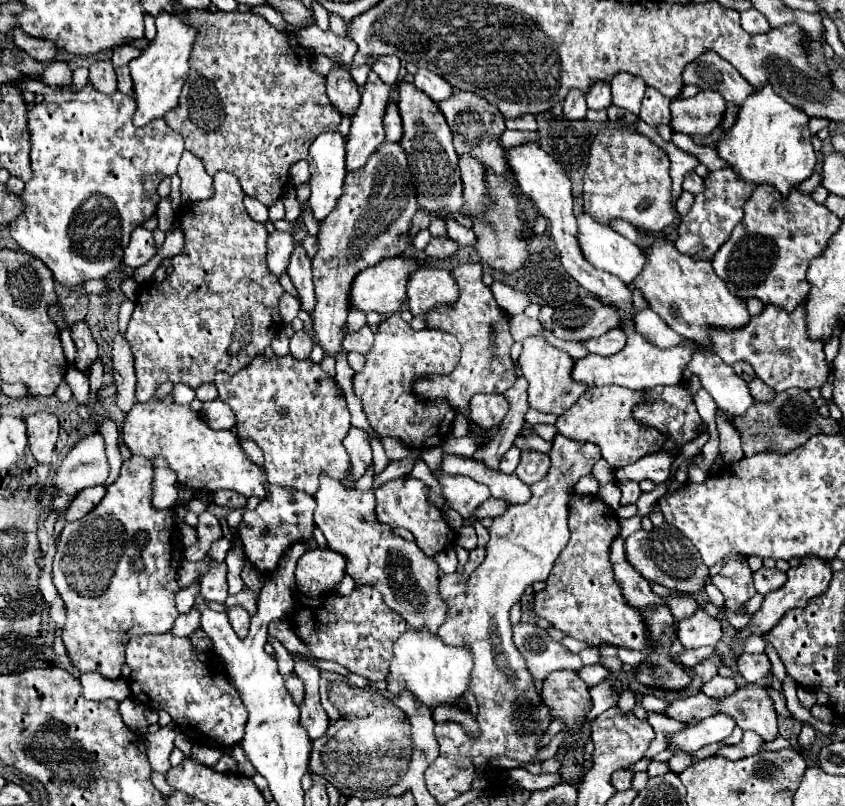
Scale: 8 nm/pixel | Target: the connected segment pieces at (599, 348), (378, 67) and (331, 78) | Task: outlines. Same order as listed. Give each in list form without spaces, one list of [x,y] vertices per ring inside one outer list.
[[[612,328],[604,336],[584,342],[588,352],[600,354],[600,356],[612,356],[612,354],[620,352],[624,348],[624,344],[626,344],[626,334],[622,332],[622,328]]]
[[[384,56],[380,58],[376,64],[372,64],[372,70],[386,82],[386,84],[394,84],[398,70],[400,70],[400,60],[396,56]]]
[[[334,68],[326,76],[326,86],[328,86],[328,98],[332,106],[342,114],[342,116],[354,116],[356,108],[360,106],[360,94],[358,86],[350,78],[348,70]]]

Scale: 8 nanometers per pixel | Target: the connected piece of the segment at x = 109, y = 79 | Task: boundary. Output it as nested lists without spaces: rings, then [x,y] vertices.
[[[94,62],[90,66],[90,74],[88,74],[88,82],[100,92],[104,94],[112,94],[116,92],[116,74],[112,68],[112,62]]]

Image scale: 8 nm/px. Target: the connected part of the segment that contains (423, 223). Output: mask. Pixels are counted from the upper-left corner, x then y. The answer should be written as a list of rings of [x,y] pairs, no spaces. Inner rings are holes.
[[[418,210],[418,212],[416,212],[416,216],[412,218],[412,226],[410,226],[408,238],[414,238],[414,236],[416,236],[420,230],[428,228],[428,224],[430,224],[430,214],[426,214],[426,212]]]

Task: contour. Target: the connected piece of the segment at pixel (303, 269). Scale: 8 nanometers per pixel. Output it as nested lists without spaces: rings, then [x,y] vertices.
[[[296,246],[292,256],[290,256],[290,266],[288,274],[292,278],[292,284],[298,290],[298,298],[302,304],[302,310],[310,314],[314,310],[316,298],[314,298],[314,284],[312,284],[312,268],[310,268],[310,258],[306,256],[302,246]]]

